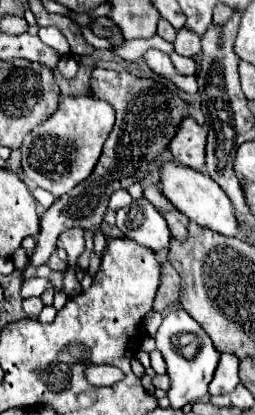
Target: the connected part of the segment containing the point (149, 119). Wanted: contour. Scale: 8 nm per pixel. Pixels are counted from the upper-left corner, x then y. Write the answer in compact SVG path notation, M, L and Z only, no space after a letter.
M95 68L91 74L91 90L101 100L107 100L115 110L115 126L109 134L109 138L103 144L103 154L93 168L91 176L77 184L71 192L55 200L55 204L43 212L41 216L41 232L37 236L37 246L31 254L31 264L39 266L45 264L51 256L51 252L57 248L55 242L61 232L67 228L83 228L93 232L95 252L101 256L103 248L107 244L101 222L109 204L109 196L113 190L129 188L133 182L143 180L151 168L157 168L161 162L161 152L167 148L171 138L175 136L181 120L189 114L187 104L175 94L163 88L155 80L135 78L129 72L113 72Z

